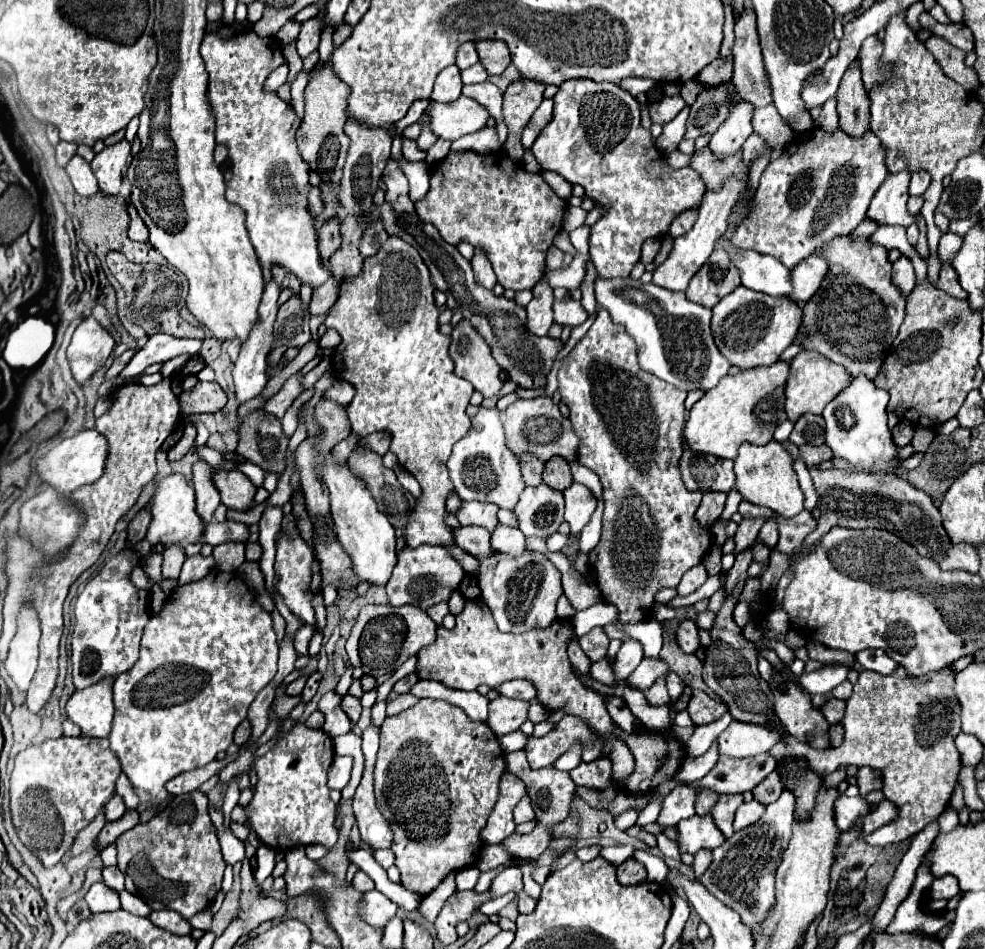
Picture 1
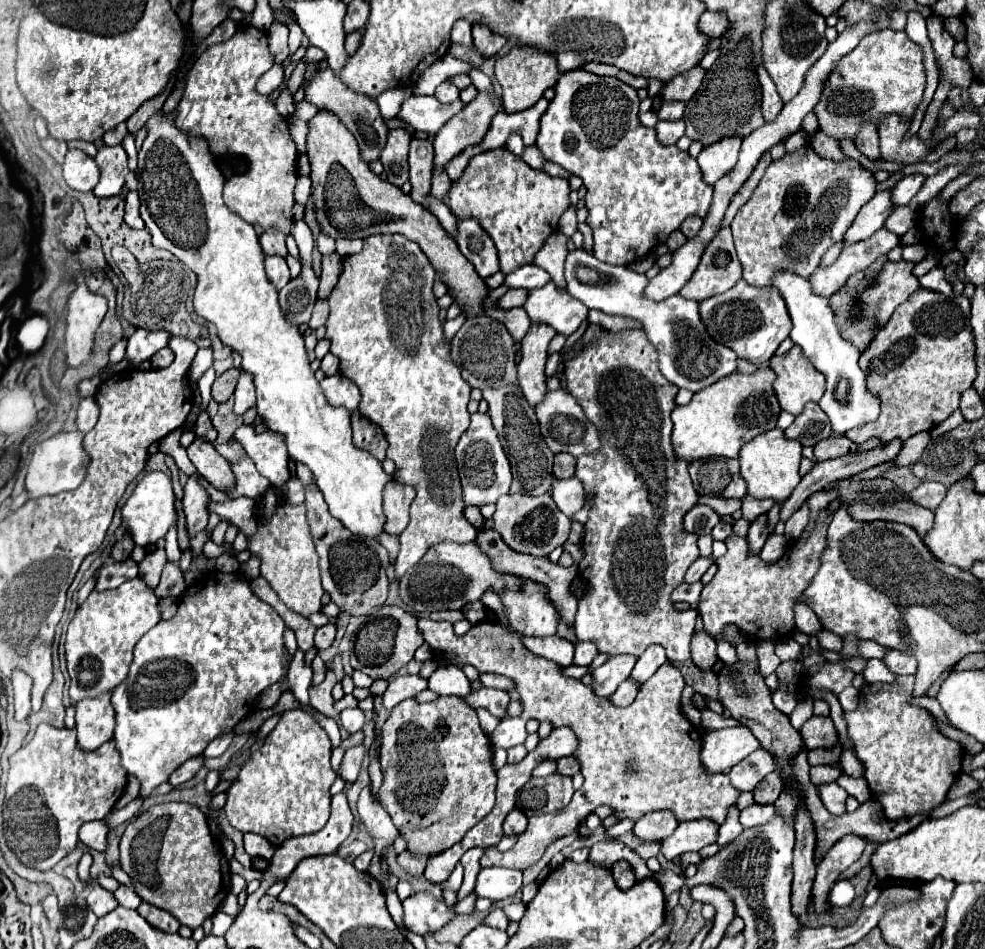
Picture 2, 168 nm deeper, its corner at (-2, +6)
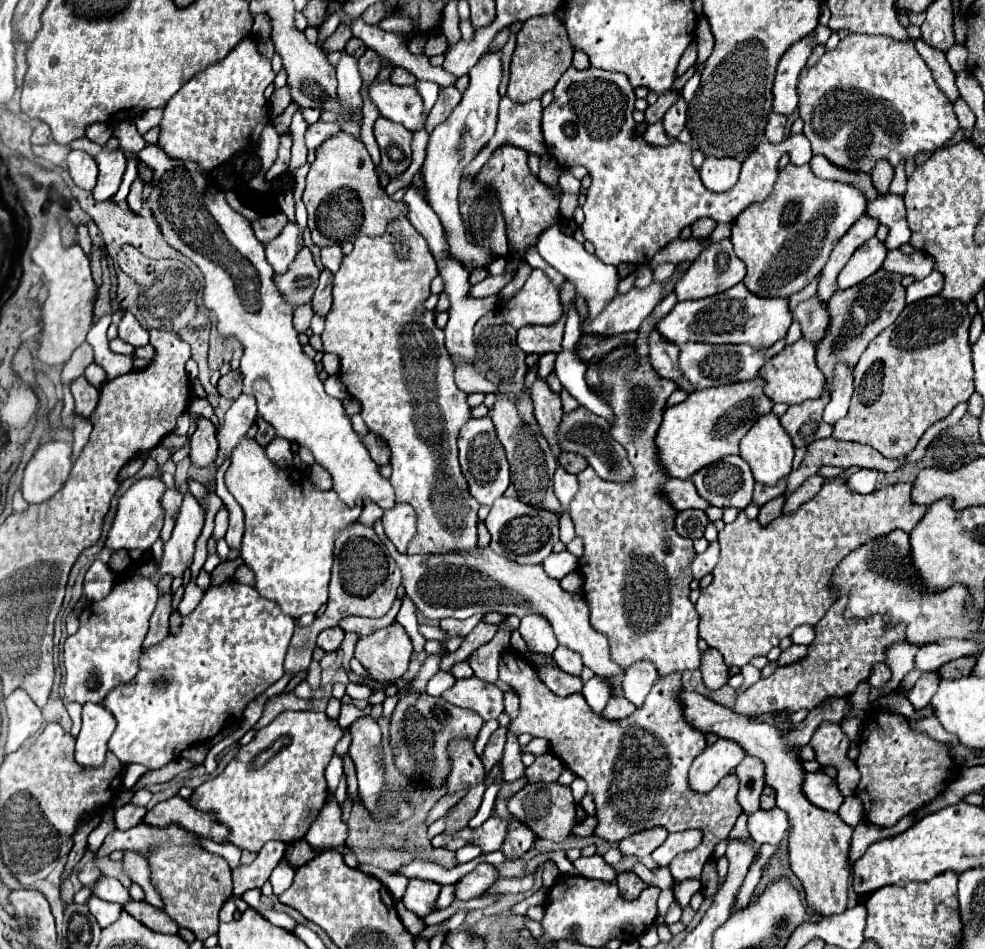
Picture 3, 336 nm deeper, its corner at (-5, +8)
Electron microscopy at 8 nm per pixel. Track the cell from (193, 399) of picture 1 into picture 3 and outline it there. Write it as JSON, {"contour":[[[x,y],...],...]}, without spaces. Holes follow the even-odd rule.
{"contour":[[[228,371],[218,381],[218,393],[226,399],[236,399],[242,393],[242,375],[240,371]]]}

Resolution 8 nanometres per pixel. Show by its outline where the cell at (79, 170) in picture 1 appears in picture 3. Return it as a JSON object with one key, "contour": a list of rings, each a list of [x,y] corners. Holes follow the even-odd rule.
{"contour":[[[70,151],[68,153],[68,171],[74,179],[74,183],[82,189],[94,189],[98,167],[94,157],[90,157],[84,151]]]}

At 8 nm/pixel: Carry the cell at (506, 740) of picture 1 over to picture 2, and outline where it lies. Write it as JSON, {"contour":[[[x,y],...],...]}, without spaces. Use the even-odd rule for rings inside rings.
{"contour":[[[421,617],[419,629],[423,631],[425,643],[433,649],[433,653],[437,657],[447,655],[449,659],[455,659],[457,667],[473,665],[479,673],[499,673],[499,675],[511,677],[517,683],[517,691],[519,691],[521,703],[523,703],[523,713],[519,717],[507,717],[497,725],[497,729],[491,733],[493,747],[509,749],[513,745],[523,745],[527,739],[526,723],[529,719],[551,721],[553,727],[561,727],[561,725],[573,727],[575,735],[579,737],[579,749],[575,751],[573,757],[577,757],[577,761],[581,763],[581,773],[585,777],[585,783],[579,791],[575,791],[573,801],[559,813],[545,813],[545,815],[531,817],[527,829],[519,835],[517,843],[509,851],[501,853],[497,847],[487,847],[481,857],[481,867],[509,867],[509,869],[523,871],[523,869],[535,865],[543,857],[545,849],[555,839],[577,831],[581,821],[585,821],[585,817],[591,811],[595,811],[599,805],[609,805],[615,809],[617,817],[621,817],[621,819],[629,817],[633,821],[637,821],[639,817],[643,817],[649,811],[671,809],[679,821],[707,817],[715,823],[723,823],[727,809],[737,801],[739,791],[735,791],[735,787],[731,787],[729,777],[721,775],[721,773],[709,773],[701,763],[701,733],[697,733],[697,727],[693,723],[689,723],[689,719],[681,713],[681,691],[683,691],[685,681],[673,663],[665,663],[663,667],[659,667],[659,671],[655,671],[655,675],[643,683],[639,695],[635,697],[635,701],[629,707],[615,707],[613,703],[609,703],[607,697],[595,695],[593,689],[585,687],[579,679],[567,677],[563,673],[563,667],[557,665],[555,661],[549,661],[545,657],[531,653],[523,645],[523,635],[509,629],[507,625],[481,621],[481,623],[473,625],[465,635],[455,635],[451,623]]]}

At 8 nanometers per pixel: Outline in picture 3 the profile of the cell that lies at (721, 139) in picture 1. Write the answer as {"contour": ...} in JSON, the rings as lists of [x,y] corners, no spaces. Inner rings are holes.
{"contour":[[[706,157],[702,169],[700,169],[700,179],[706,189],[714,193],[724,193],[732,189],[738,181],[740,175],[740,161],[734,161],[730,157],[724,157],[718,161],[716,157]]]}

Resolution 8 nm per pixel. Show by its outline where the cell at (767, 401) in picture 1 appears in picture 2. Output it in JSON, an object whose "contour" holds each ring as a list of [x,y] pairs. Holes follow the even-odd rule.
{"contour":[[[759,367],[751,375],[731,373],[713,383],[711,387],[697,391],[689,405],[677,407],[671,413],[671,441],[675,455],[685,461],[705,457],[737,457],[745,443],[777,425],[781,405],[773,391],[775,379],[777,375],[771,367]]]}

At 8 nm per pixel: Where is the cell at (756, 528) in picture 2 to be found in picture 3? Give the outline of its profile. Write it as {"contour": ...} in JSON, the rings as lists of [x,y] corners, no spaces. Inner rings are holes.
{"contour":[[[780,495],[776,499],[770,499],[766,505],[762,505],[760,507],[760,515],[758,515],[760,525],[766,525],[766,523],[774,521],[776,517],[780,517],[782,515],[782,507],[784,507],[784,501],[786,501],[786,497]]]}

